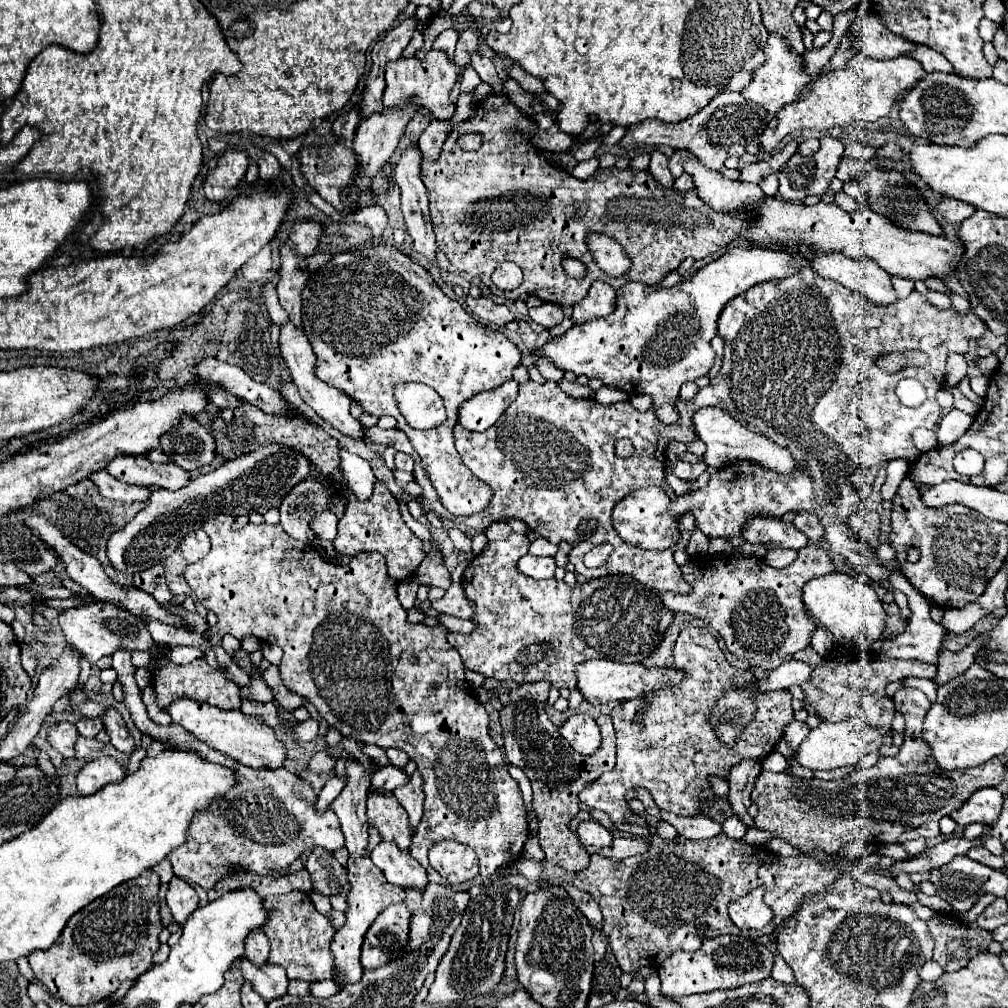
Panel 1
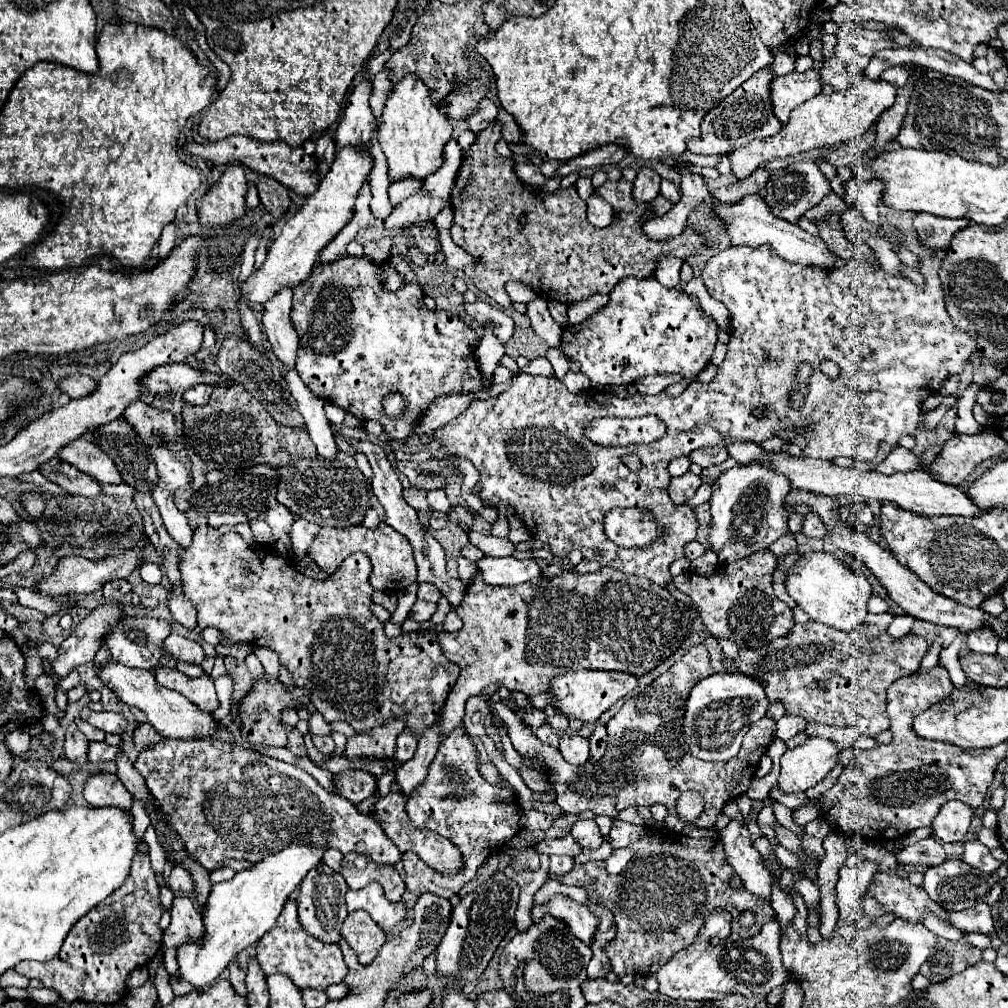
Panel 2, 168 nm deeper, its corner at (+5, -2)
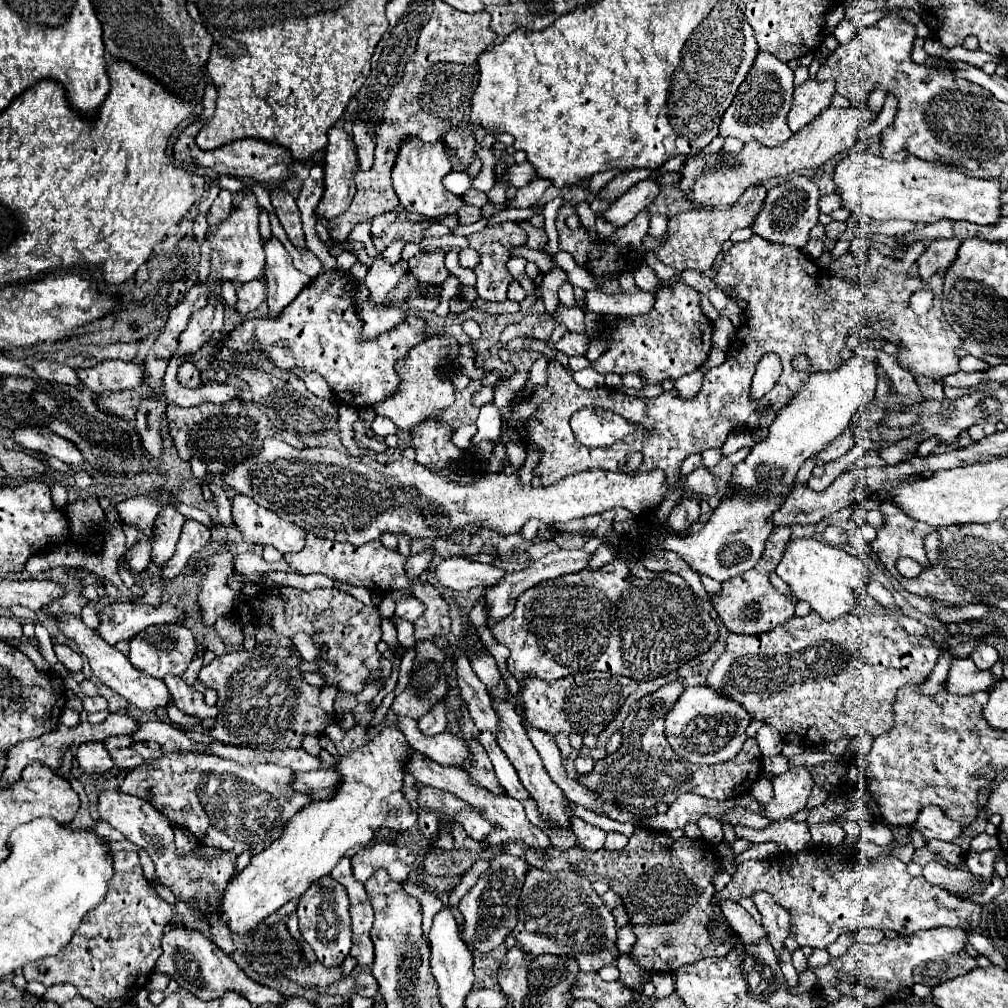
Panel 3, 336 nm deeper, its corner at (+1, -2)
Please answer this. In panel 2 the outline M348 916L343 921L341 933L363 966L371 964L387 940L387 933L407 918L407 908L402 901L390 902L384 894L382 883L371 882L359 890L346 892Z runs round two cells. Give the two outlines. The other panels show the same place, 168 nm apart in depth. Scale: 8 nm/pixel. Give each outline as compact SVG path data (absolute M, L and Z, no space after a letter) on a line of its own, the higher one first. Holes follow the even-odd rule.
M371 882L359 890L346 892L348 913L354 910L368 912L373 923L377 923L382 933L389 933L397 924L407 918L407 908L402 901L390 902L384 894L382 883Z
M361 909L348 913L341 933L363 966L373 962L387 940L387 934L382 933L368 912Z

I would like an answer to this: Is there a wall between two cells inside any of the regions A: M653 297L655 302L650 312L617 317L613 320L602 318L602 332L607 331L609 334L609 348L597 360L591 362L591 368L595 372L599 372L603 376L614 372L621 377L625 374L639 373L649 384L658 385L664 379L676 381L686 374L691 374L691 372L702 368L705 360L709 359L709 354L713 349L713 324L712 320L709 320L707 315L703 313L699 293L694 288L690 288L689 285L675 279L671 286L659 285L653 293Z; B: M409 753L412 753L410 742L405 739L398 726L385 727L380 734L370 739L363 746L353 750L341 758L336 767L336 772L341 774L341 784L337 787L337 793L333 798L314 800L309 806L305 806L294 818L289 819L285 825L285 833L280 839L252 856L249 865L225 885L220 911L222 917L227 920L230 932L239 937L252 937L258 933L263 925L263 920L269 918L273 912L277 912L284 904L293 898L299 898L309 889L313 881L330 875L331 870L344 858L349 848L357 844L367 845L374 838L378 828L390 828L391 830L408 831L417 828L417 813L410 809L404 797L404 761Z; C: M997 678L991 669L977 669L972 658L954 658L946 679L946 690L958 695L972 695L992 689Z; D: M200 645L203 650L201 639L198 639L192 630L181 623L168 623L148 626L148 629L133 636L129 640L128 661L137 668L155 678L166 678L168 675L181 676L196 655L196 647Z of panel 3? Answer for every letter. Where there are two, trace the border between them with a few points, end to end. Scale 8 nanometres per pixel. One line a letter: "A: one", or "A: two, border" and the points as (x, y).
A: one
B: one
C: one
D: one

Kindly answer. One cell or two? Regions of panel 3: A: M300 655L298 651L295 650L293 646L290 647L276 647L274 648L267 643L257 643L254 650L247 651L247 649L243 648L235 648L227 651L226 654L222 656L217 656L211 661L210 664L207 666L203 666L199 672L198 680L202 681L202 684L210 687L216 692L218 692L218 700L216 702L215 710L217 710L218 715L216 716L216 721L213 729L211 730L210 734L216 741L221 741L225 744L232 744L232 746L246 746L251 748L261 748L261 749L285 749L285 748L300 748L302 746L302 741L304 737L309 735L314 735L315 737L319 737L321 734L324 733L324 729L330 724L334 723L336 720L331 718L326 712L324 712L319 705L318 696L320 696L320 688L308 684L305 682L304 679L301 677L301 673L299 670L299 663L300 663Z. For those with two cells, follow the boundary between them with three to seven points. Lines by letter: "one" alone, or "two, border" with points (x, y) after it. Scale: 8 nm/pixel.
A: one

